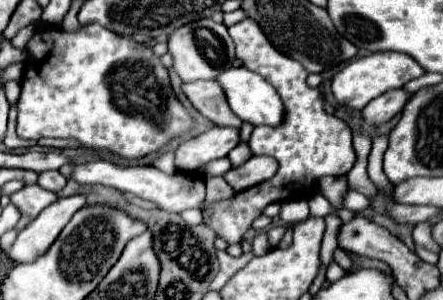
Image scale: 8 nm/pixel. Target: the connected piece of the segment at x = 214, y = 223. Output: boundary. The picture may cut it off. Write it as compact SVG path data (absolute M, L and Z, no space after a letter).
M245 18L243 22L231 26L229 34L237 46L237 58L243 60L245 68L265 78L279 92L287 110L281 126L257 126L249 138L251 152L269 154L275 160L279 160L277 174L259 186L235 194L231 200L223 200L217 204L205 202L201 208L203 216L209 216L209 228L213 228L217 236L223 236L229 244L233 244L241 242L241 236L249 230L251 222L263 212L267 204L291 198L307 198L307 190L313 192L315 180L319 180L321 176L347 174L355 164L355 150L351 146L351 128L341 118L331 116L323 110L321 92L305 84L305 68L297 60L273 48L273 44L269 42L269 38L265 38L257 22Z

